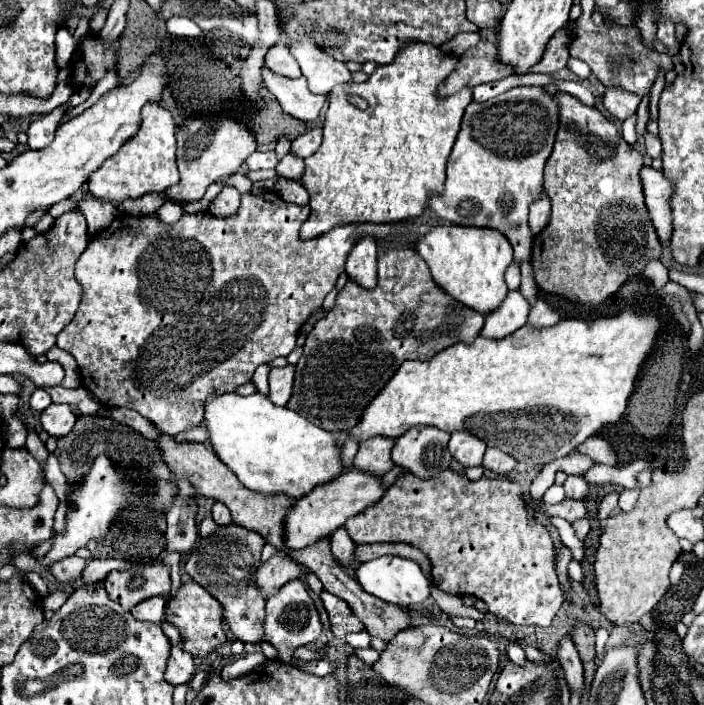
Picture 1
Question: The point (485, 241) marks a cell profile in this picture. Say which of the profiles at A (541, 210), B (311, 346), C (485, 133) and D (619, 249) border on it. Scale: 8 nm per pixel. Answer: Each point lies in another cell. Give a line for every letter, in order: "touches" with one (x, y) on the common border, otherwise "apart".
A: apart
B: touches (443, 288)
C: touches (485, 227)
D: apart

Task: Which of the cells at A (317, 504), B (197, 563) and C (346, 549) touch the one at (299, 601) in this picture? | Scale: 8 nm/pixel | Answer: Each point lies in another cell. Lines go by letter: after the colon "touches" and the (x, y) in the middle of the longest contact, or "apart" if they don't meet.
A: apart
B: touches (264, 631)
C: apart

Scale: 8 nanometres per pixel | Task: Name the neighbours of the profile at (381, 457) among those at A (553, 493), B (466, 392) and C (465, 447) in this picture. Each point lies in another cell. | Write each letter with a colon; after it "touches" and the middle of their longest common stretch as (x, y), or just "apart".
A: apart
B: touches (375, 436)
C: apart

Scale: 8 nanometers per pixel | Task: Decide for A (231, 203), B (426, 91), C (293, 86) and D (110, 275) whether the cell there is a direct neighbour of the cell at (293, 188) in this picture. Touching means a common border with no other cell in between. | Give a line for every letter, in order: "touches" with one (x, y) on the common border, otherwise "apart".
A: apart
B: touches (305, 189)
C: apart
D: touches (288, 201)

